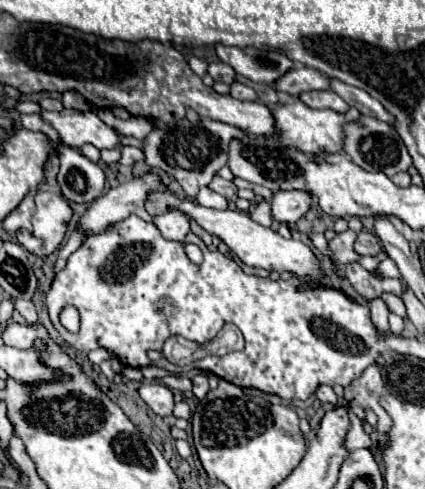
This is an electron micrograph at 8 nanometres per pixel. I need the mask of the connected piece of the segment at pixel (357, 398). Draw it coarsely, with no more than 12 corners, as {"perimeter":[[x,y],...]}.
{"perimeter":[[370,365],[344,387],[344,401],[372,409],[378,431],[392,427],[392,417],[380,405],[386,385],[378,365]]}

